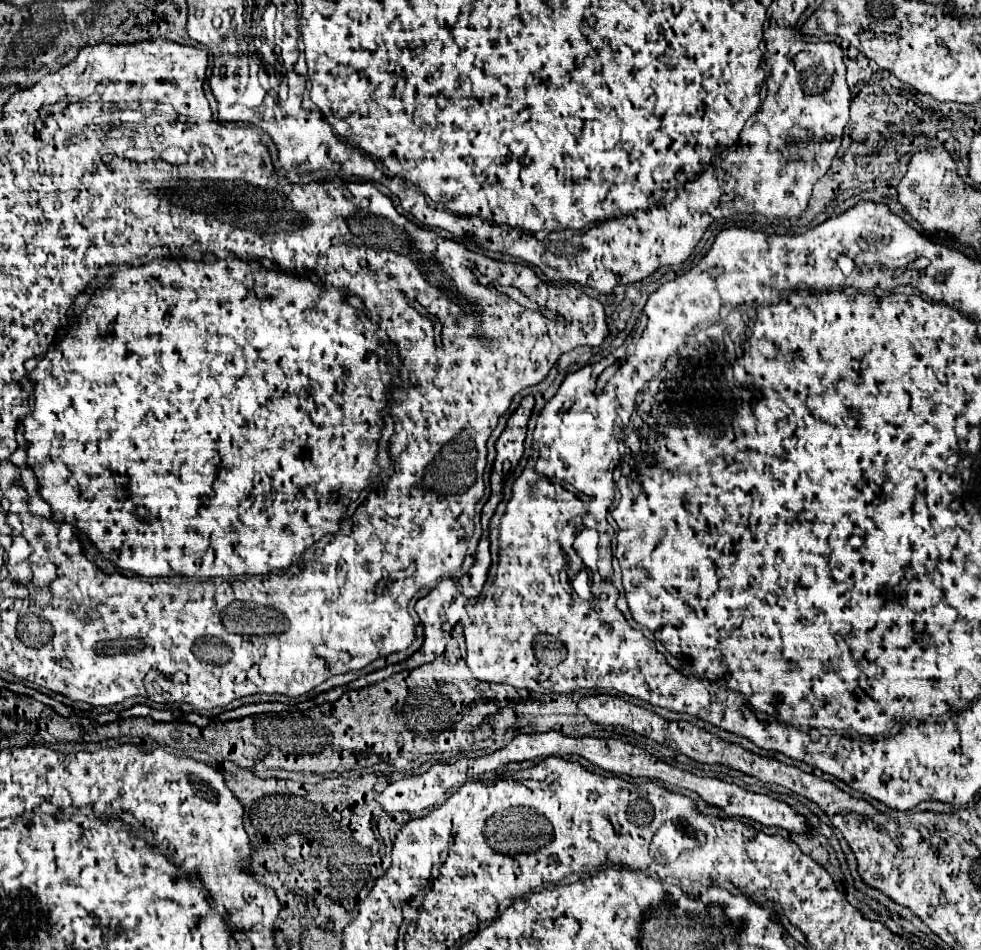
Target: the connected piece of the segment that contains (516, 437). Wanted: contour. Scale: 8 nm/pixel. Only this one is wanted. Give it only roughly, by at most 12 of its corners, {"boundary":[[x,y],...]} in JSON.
{"boundary":[[534,397],[522,399],[496,443],[492,471],[512,471],[524,453]]}

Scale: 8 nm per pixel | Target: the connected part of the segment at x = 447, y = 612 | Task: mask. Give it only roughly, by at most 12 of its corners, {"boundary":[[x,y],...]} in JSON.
{"boundary":[[472,577],[440,581],[416,603],[424,623],[420,655],[442,655],[464,599]]}

